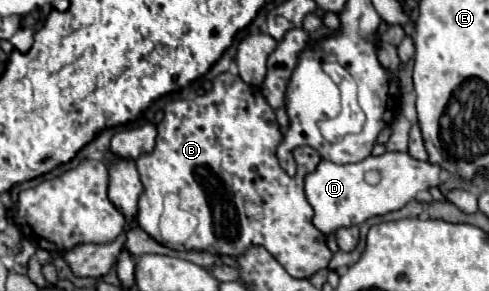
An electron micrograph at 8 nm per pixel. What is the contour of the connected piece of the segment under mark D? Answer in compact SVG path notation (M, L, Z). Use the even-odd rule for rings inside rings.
M385 152L381 156L367 156L355 164L335 164L321 160L315 172L305 176L305 196L313 206L313 226L325 238L339 228L359 226L371 216L383 216L387 212L403 208L419 192L439 186L439 172L435 164L411 158L407 152ZM367 172L373 172L373 184L367 182Z

